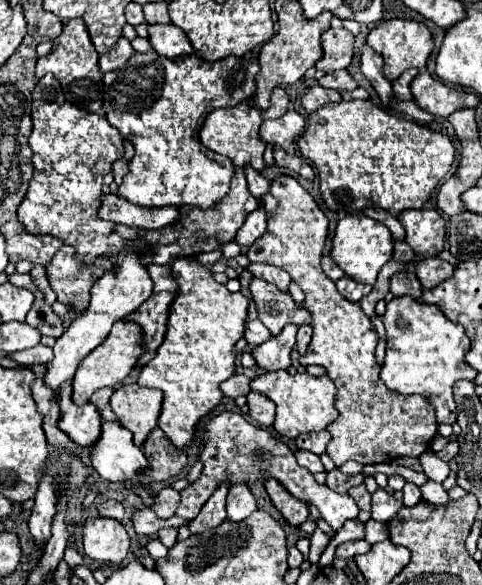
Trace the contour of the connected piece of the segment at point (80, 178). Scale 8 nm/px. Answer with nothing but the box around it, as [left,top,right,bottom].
[18,74,124,264]

